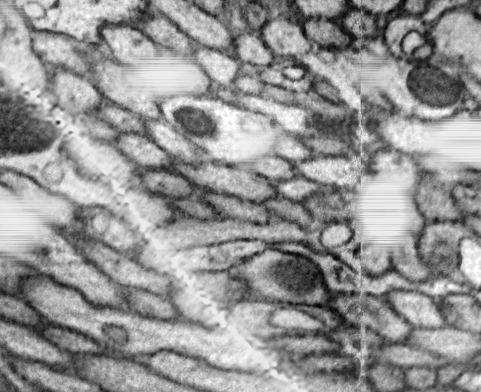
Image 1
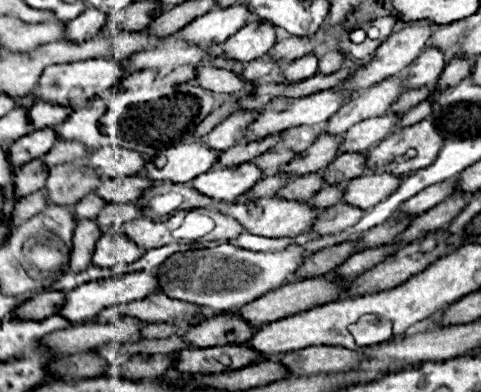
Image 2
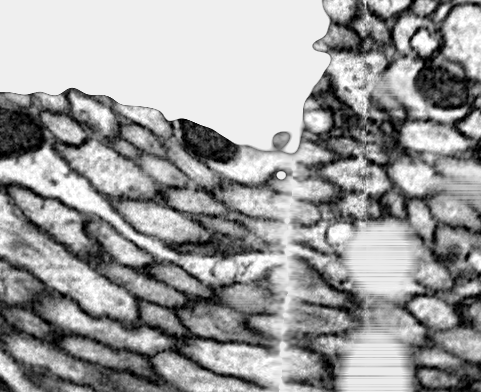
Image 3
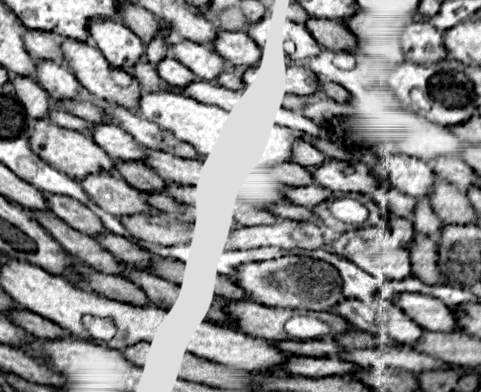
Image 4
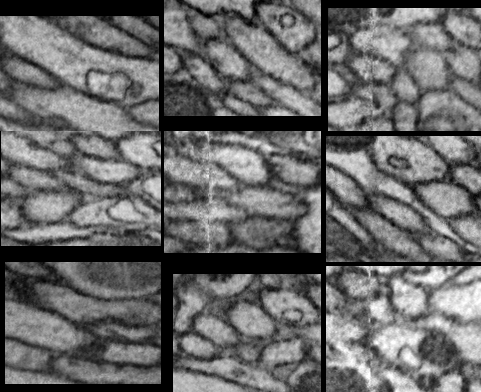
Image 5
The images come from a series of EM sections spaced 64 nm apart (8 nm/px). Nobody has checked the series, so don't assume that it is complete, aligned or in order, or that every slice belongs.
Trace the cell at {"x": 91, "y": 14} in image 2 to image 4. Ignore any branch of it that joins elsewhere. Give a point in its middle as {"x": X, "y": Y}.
{"x": 421, "y": 43}

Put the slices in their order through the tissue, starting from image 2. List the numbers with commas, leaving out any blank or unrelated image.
2, 5, 4, 1, 3

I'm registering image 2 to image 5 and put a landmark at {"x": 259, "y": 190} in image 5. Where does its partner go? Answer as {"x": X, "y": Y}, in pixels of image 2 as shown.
{"x": 64, "y": 330}

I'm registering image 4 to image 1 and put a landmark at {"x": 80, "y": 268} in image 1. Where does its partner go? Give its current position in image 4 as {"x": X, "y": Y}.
{"x": 67, "y": 261}

